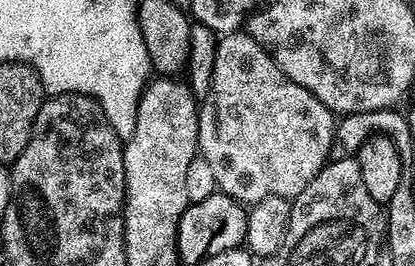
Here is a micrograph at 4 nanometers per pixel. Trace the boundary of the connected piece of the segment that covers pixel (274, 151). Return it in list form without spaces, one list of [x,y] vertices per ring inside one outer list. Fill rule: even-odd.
[[[241,29],[239,31],[232,31],[229,35],[219,36],[216,52],[214,53],[214,77],[210,85],[210,93],[208,94],[208,98],[199,104],[199,108],[199,158],[210,161],[217,188],[223,194],[229,195],[231,199],[236,199],[242,204],[251,205],[262,201],[266,197],[282,197],[291,201],[296,198],[298,193],[302,193],[302,189],[306,189],[306,185],[310,185],[310,181],[314,181],[316,174],[321,171],[325,163],[329,162],[337,125],[333,111],[326,105],[322,105],[322,101],[318,101],[318,97],[314,97],[314,93],[302,89],[302,85],[290,81],[290,77],[286,77],[286,73],[282,73],[282,69],[270,58],[268,50],[258,41],[254,41],[254,37],[250,37],[247,30]]]

